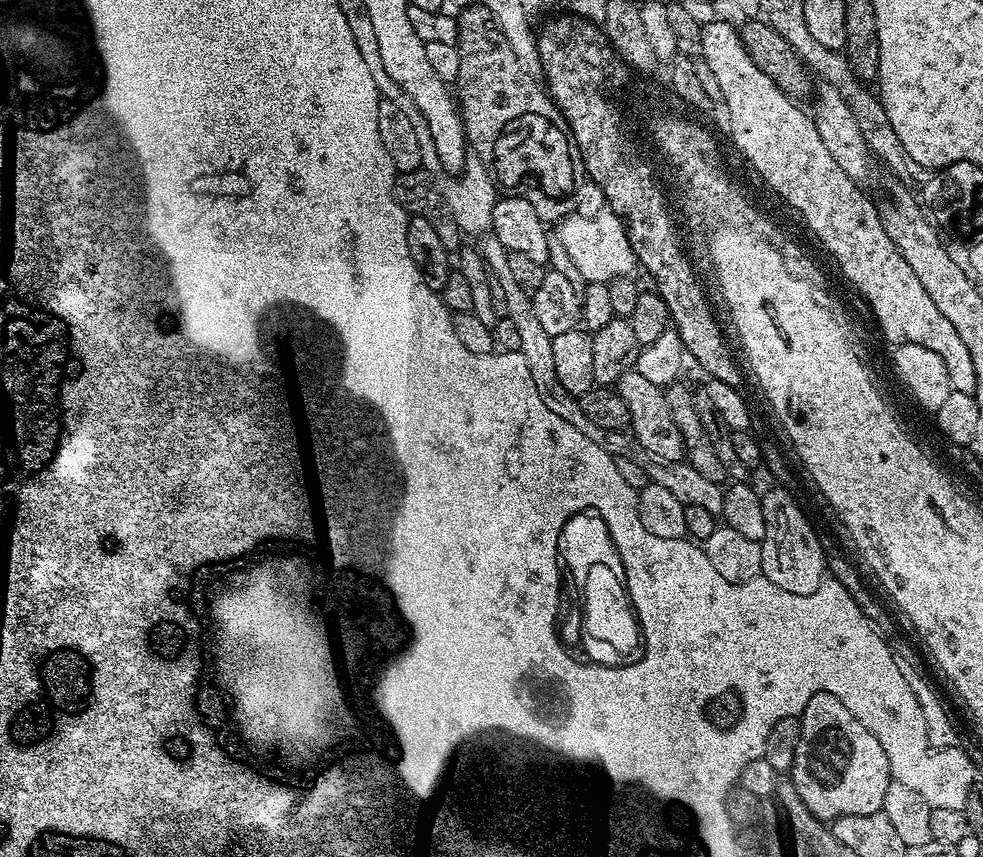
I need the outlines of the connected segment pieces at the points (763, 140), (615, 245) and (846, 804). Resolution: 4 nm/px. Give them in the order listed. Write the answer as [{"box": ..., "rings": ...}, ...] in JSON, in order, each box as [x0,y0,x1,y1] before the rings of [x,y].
[{"box":[702,18,962,346],"rings":[[[720,18],[718,23],[703,25],[702,39],[704,39],[704,53],[708,55],[708,64],[712,64],[712,72],[720,76],[720,88],[724,88],[724,96],[728,96],[728,108],[732,112],[732,128],[736,128],[736,144],[752,156],[752,164],[812,220],[812,228],[828,240],[828,248],[840,256],[840,264],[844,264],[844,272],[868,292],[868,300],[876,304],[876,312],[880,312],[880,324],[884,324],[884,332],[888,336],[896,336],[896,340],[920,340],[920,346],[928,344],[961,344],[962,338],[958,335],[958,330],[954,330],[954,325],[934,306],[930,294],[926,294],[922,282],[918,282],[918,274],[902,258],[898,246],[890,242],[890,234],[886,234],[884,229],[884,218],[881,209],[876,209],[872,205],[870,197],[864,193],[865,189],[856,184],[844,171],[834,162],[834,157],[830,150],[826,150],[826,145],[822,143],[822,138],[818,135],[816,124],[807,111],[804,112],[797,101],[791,100],[789,96],[779,88],[746,54],[746,46],[742,46],[737,25],[728,24],[727,19]]]},{"box":[554,210,638,284],"rings":[[[605,210],[596,216],[578,216],[569,214],[559,221],[560,229],[554,236],[560,239],[564,252],[576,272],[587,283],[607,284],[619,276],[633,275],[637,271],[638,261],[628,241],[628,232],[624,224],[612,211]]]},{"box":[790,696,894,822],"rings":[[[813,696],[798,719],[800,737],[792,756],[790,777],[808,809],[825,822],[844,814],[881,811],[886,802],[886,790],[894,782],[882,742],[835,698]]]}]

